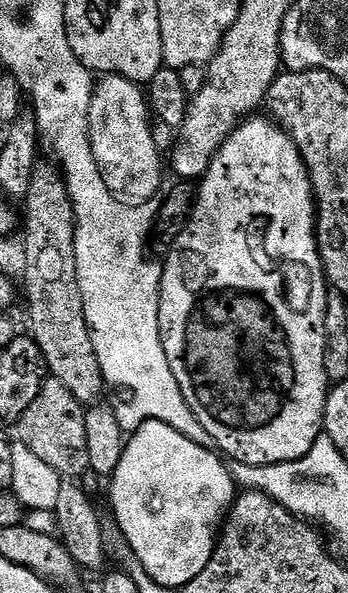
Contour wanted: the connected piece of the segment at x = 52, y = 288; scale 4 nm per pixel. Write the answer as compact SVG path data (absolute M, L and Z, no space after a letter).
M51 164L35 165L33 183L25 201L27 221L21 224L21 232L22 228L24 232L23 288L27 291L27 312L31 315L29 335L41 346L48 373L60 380L84 406L95 406L102 401L99 399L103 396L105 381L77 286L75 211L62 171Z

